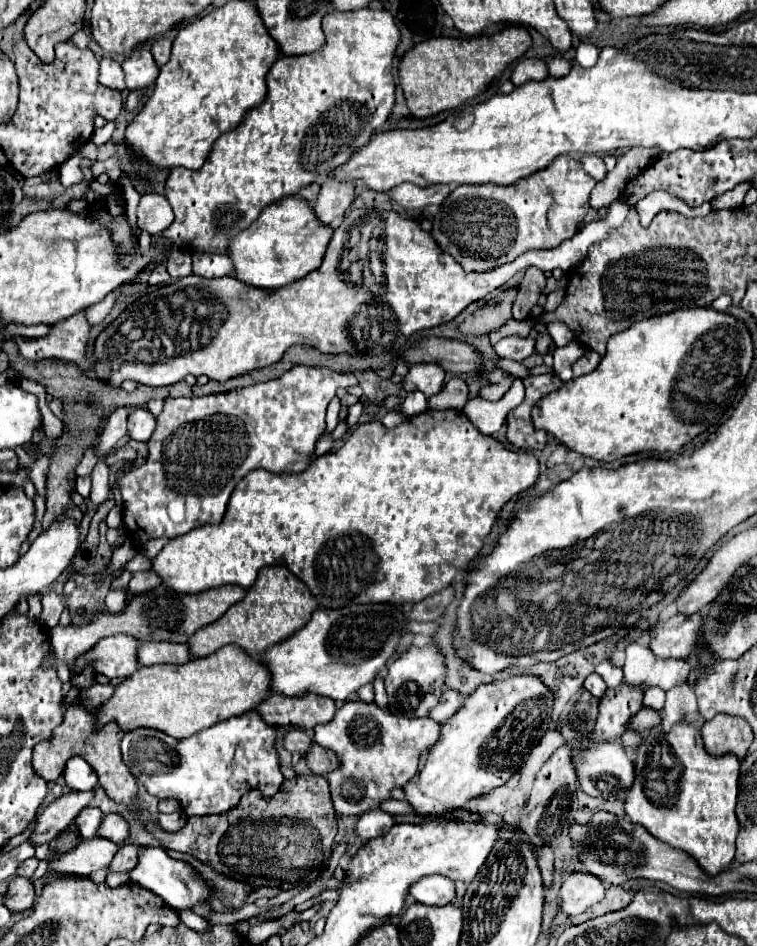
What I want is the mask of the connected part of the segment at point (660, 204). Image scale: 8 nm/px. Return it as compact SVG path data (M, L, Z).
M662 190L653 192L654 196L650 193L645 198L639 200L635 205L635 209L639 214L641 225L643 227L646 227L646 218L652 217L649 212L678 210L680 214L686 214L686 216L690 216L690 218L696 218L696 216L706 216L706 214L712 210L710 204L702 204L702 206L698 206L698 208L690 208L686 202L682 202L682 200L676 198L676 196L670 196L667 192Z

